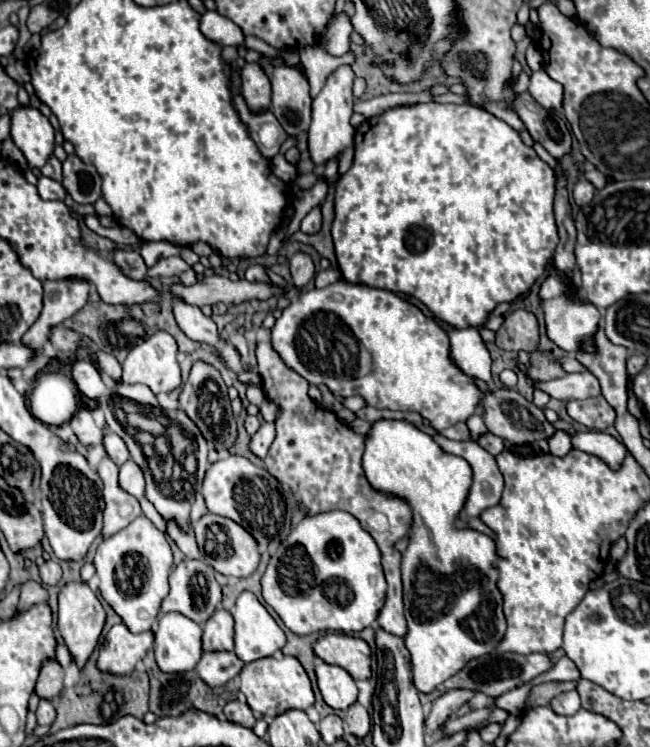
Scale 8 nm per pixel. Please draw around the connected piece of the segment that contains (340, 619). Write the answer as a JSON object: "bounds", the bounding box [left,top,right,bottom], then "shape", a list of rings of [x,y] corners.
{"bounds":[262,510,386,634],"shape":[[[334,510],[304,518],[270,558],[262,576],[262,596],[294,634],[312,634],[320,630],[360,632],[376,620],[386,596],[380,550],[372,536],[364,532],[358,520],[348,512]]]}

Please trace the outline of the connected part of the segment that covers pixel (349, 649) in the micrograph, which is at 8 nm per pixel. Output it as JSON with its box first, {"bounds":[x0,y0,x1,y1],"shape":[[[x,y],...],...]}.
{"bounds":[314,632,370,680],"shape":[[[326,632],[314,644],[314,654],[326,664],[344,668],[354,680],[370,678],[370,646],[356,636]]]}

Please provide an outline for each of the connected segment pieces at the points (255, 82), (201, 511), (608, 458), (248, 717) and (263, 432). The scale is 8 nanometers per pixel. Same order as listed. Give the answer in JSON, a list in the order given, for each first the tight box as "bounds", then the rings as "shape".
[{"bounds":[242,64,270,114],"shape":[[[246,64],[242,68],[242,96],[254,114],[270,108],[270,80],[258,64]]]},{"bounds":[190,492,208,522],"shape":[[[200,492],[196,494],[196,502],[192,504],[192,512],[190,512],[190,520],[192,522],[196,522],[200,516],[204,516],[208,512],[208,508],[206,508],[206,504],[204,504],[204,498],[200,496]]]},{"bounds":[572,432,628,470],"shape":[[[576,432],[572,436],[572,446],[576,450],[602,458],[614,470],[620,468],[624,456],[628,454],[624,444],[620,444],[616,438],[612,438],[604,432]]]},{"bounds":[224,698,256,728],"shape":[[[238,698],[238,700],[228,702],[228,704],[224,706],[224,716],[226,716],[230,722],[238,722],[238,724],[242,724],[242,726],[246,726],[246,728],[252,728],[254,722],[256,722],[256,718],[254,718],[254,714],[252,714],[252,710],[250,710],[250,706],[246,704],[244,698]]]},{"bounds":[248,424,276,460],"shape":[[[260,424],[258,432],[250,436],[250,442],[248,442],[250,452],[252,452],[256,458],[264,460],[264,458],[266,458],[266,454],[268,454],[270,444],[272,444],[272,440],[274,440],[274,436],[276,436],[274,424]]]}]

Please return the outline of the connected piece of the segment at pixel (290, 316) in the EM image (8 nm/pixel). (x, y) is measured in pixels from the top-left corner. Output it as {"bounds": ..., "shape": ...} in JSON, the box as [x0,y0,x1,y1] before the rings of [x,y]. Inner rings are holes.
{"bounds":[270,280,482,432],"shape":[[[338,280],[336,284],[330,284],[322,290],[310,290],[310,292],[306,290],[296,300],[292,300],[288,308],[284,308],[282,316],[276,320],[272,328],[270,340],[274,350],[286,362],[286,366],[296,370],[310,384],[326,384],[336,396],[342,396],[342,398],[358,394],[366,398],[368,406],[390,408],[400,412],[418,412],[438,432],[454,426],[456,422],[468,420],[472,414],[482,414],[478,406],[480,390],[472,384],[472,380],[466,374],[462,374],[450,362],[448,334],[438,326],[436,320],[428,318],[416,304],[412,304],[406,298],[400,298],[390,290],[356,286],[344,280]],[[346,332],[350,332],[352,338],[358,340],[358,346],[364,346],[372,358],[372,368],[364,376],[352,376],[352,374],[340,372],[340,366],[334,364],[340,358],[334,348],[336,340],[340,336],[348,336]]]}

